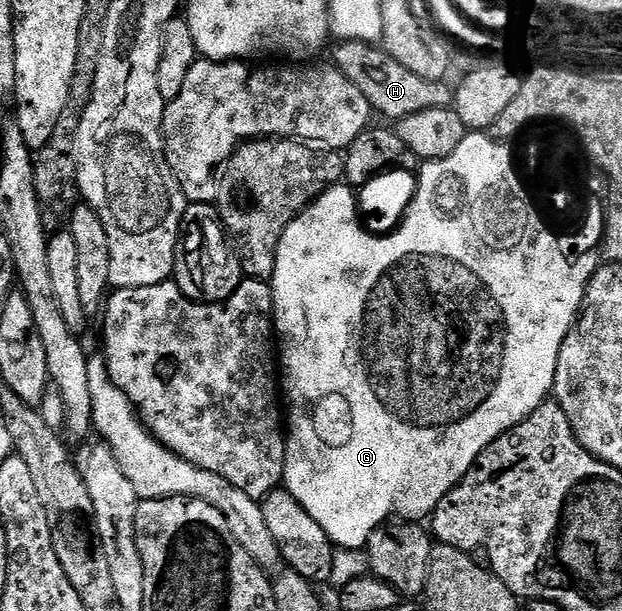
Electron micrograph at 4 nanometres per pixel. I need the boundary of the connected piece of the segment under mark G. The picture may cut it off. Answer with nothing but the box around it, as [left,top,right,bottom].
[272,131,600,549]

